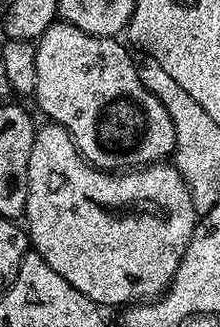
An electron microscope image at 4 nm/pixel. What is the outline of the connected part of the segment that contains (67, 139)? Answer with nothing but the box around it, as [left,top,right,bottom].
[22,124,197,308]

